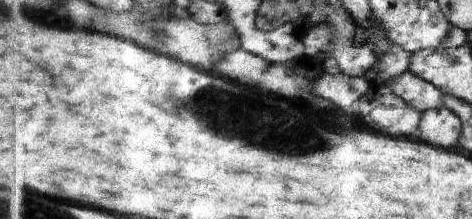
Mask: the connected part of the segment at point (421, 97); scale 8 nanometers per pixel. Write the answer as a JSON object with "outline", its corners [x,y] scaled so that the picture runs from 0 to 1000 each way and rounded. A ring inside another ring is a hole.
{"outline":[[[871,320],[816,384],[824,384],[850,447],[856,447],[871,484],[881,489],[894,516],[939,498],[945,484],[941,416],[924,384],[883,347]]]}

